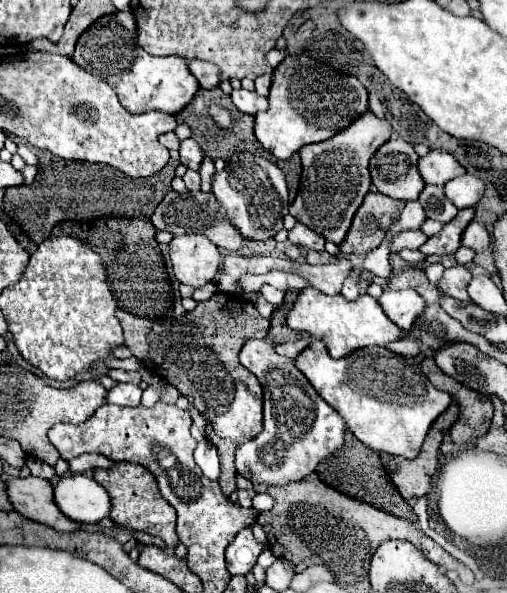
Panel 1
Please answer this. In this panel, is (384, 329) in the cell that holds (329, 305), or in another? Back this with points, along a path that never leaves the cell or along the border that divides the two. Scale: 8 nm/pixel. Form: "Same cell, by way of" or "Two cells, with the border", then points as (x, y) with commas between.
Same cell, by way of (357, 318)

